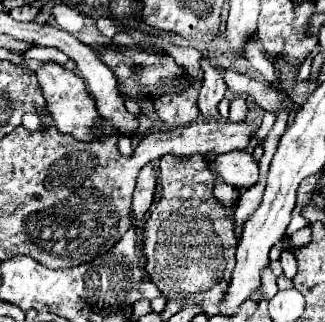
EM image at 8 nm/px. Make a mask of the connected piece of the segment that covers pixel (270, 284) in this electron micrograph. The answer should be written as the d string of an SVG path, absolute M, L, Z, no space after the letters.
M266 268L266 270L264 270L264 280L262 280L262 296L260 296L258 304L264 302L264 300L270 300L276 292L278 292L278 288L276 288L276 278L274 278L274 274L270 272L270 268Z

